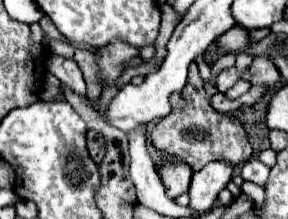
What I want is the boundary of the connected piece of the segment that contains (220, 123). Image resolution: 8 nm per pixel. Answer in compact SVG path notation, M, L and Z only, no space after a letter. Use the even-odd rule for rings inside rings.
M192 62L188 68L188 84L180 92L180 96L186 106L182 110L172 110L166 118L162 118L154 126L152 130L154 148L158 148L164 156L186 162L194 172L198 172L202 166L206 166L212 160L238 166L252 156L252 145L244 132L242 122L236 116L220 114L212 108L210 96L204 90L204 82L200 78L196 62Z

